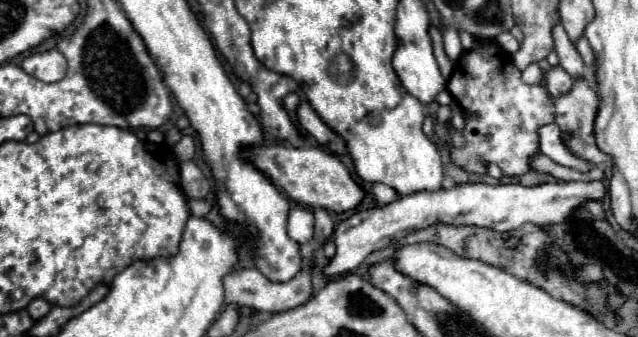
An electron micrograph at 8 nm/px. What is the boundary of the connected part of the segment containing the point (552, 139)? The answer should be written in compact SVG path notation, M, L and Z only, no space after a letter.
M544 124L540 126L538 132L538 144L540 144L540 152L546 154L548 158L552 158L554 162L568 166L568 168L576 168L580 172L586 172L590 168L590 164L578 156L574 156L560 140L560 128L556 124Z

